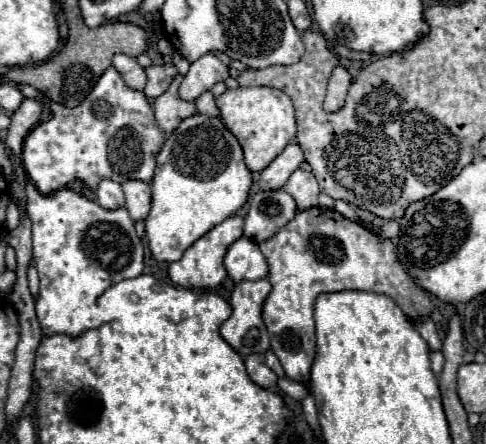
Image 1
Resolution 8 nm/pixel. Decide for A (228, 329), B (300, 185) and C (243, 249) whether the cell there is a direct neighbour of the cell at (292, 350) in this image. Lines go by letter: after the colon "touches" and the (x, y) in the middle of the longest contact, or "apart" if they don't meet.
A: touches (261, 312)
B: touches (307, 207)
C: touches (264, 258)

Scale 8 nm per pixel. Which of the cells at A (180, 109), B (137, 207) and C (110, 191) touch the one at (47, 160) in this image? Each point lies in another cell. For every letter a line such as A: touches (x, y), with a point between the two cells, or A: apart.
A: touches (156, 120)
B: touches (135, 179)
C: touches (108, 179)

